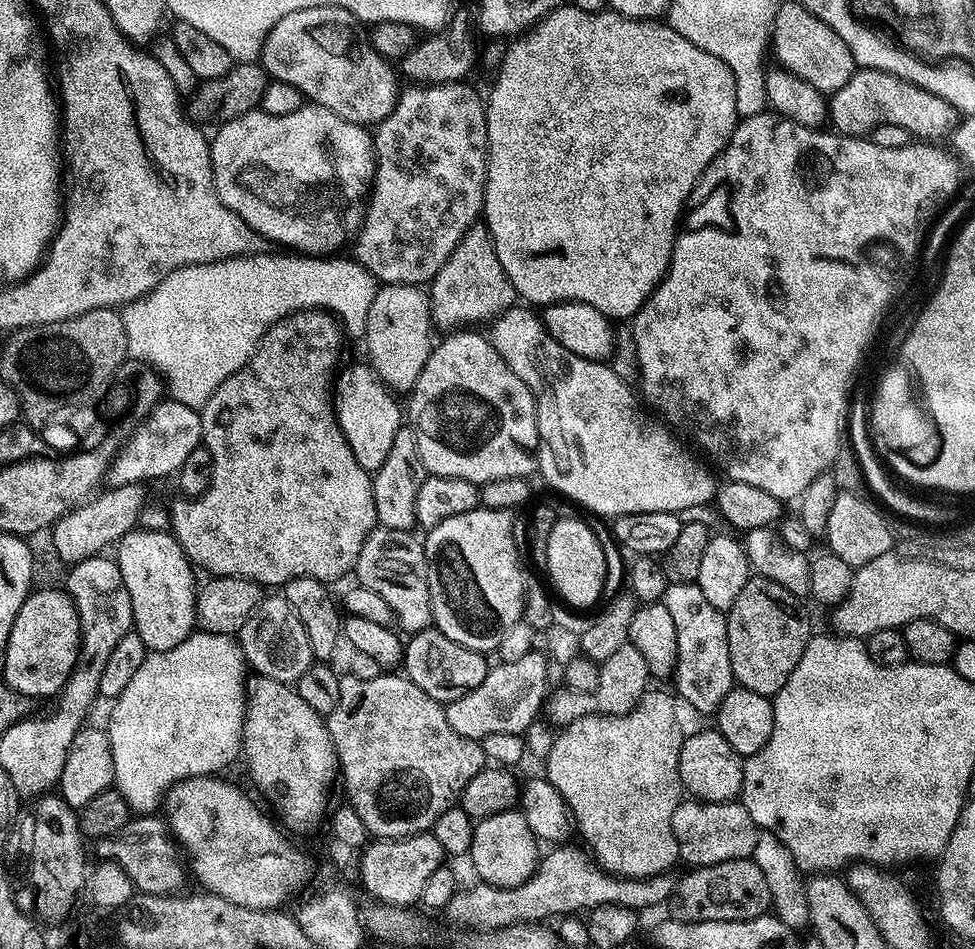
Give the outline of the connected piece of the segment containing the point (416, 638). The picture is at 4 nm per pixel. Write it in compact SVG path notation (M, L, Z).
M429 626L422 632L413 632L407 637L402 661L403 675L418 686L418 690L426 690L430 698L434 698L447 706L451 700L462 698L462 694L470 694L486 678L490 667L489 657L483 652L475 652L442 634L436 627Z

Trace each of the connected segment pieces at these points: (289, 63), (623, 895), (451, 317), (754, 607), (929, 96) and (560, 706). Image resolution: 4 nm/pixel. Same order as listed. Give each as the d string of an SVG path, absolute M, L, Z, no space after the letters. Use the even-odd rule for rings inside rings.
M314 6L286 14L266 38L262 67L271 79L298 86L305 101L346 118L346 122L378 125L396 105L398 72L393 61L372 48L361 21L345 8Z
M565 842L559 846L552 846L541 855L540 862L536 866L536 872L522 886L518 888L495 888L492 884L476 882L473 888L457 890L454 898L450 898L446 915L456 924L464 928L476 928L477 933L496 932L499 928L509 928L521 922L548 922L551 916L563 918L569 914L580 914L585 910L591 910L598 906L613 904L614 906L626 906L637 910L644 908L656 908L673 899L676 891L677 877L668 872L660 872L656 876L614 876L596 863L595 859L583 847L575 848L575 843Z
M483 222L468 227L442 270L438 270L438 274L430 282L432 318L437 325L476 326L479 320L491 322L507 308L513 307L517 300L510 278L506 278L506 270L502 270L502 262L498 262L492 235Z
M753 575L746 586L742 586L738 598L734 598L734 606L726 612L732 679L739 687L774 698L782 686L786 686L814 632L800 604L790 590L782 590L782 586L770 582L770 578Z
M861 68L852 75L850 82L846 82L846 86L842 86L842 90L831 93L830 124L837 133L846 136L864 136L871 133L873 126L878 123L902 126L902 130L909 132L913 138L919 138L924 142L936 142L941 139L939 136L946 135L947 137L956 128L958 113L950 102L946 102L946 98L940 98L938 94L932 94L930 90L922 90L918 86L914 86L894 74L886 74L882 70Z
M631 642L624 644L622 650L617 650L614 654L610 654L610 658L602 661L599 669L600 681L596 692L582 693L576 692L567 686L560 686L556 693L553 691L547 697L542 712L545 717L548 715L546 720L549 725L562 729L570 722L574 722L583 716L597 714L621 716L629 712L644 697L644 693L649 691L650 684L648 683L650 683L650 677L646 666L646 658L642 658L642 654L638 654L638 650Z

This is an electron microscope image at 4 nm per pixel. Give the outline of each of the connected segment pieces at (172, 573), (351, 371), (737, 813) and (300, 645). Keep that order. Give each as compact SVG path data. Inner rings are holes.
M135 528L117 543L122 580L133 610L133 629L151 652L165 652L190 636L196 623L194 566L173 533Z
M367 363L352 364L346 368L334 382L336 421L350 450L354 450L354 458L358 458L369 474L375 474L382 462L386 462L386 454L390 454L390 446L394 443L394 434L398 434L402 426L402 408L396 405L397 397L384 387Z
M695 798L681 799L674 810L674 838L678 838L680 860L688 866L705 868L718 862L747 860L753 855L758 829L754 818L739 802L705 804Z
M268 595L252 612L238 633L238 641L247 665L259 676L294 684L314 662L305 626L283 595Z

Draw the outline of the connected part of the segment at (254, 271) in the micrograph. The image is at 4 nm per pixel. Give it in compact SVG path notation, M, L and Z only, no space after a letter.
M269 250L255 252L252 256L235 256L209 264L188 264L185 268L175 268L146 295L123 305L128 355L156 372L171 399L199 410L210 394L214 394L214 390L230 378L230 374L242 370L242 366L250 362L266 330L295 312L302 312L305 308L323 308L340 321L349 337L363 337L378 282L374 274L370 274L370 270L366 270L366 266L359 264L355 258L343 260L342 257L340 254L325 258Z

